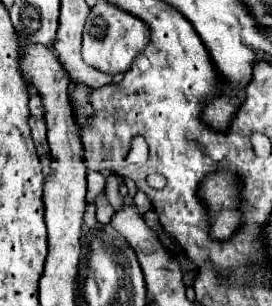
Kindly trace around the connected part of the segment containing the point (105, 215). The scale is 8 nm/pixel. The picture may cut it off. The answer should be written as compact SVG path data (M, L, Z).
M100 196L100 198L96 200L96 218L98 218L100 224L108 224L108 222L112 220L114 212L116 212L116 210L108 204L106 196Z

